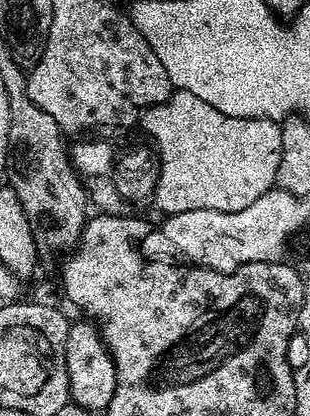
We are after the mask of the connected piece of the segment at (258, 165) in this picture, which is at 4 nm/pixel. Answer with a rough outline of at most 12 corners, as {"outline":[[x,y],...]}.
{"outline":[[175,90],[143,113],[163,214],[245,210],[283,129]]}

